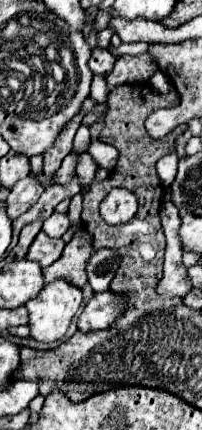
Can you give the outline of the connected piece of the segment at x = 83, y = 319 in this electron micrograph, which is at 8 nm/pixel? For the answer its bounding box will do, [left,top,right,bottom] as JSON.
[78,291,122,333]

